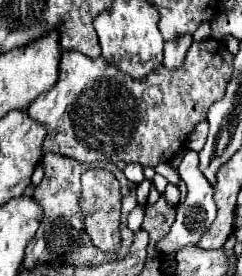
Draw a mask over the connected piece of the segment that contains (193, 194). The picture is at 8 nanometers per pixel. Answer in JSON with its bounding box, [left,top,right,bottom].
[154,150,216,254]

